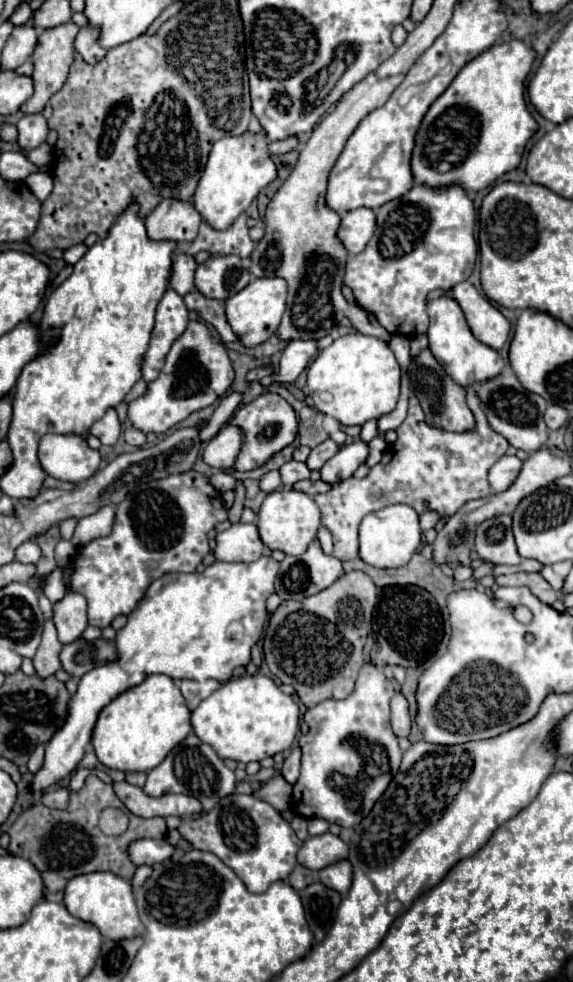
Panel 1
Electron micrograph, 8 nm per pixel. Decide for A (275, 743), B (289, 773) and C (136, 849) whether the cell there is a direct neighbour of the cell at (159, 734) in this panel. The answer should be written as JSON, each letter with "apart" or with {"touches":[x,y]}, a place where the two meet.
{"A":{"touches":[190,722]},"B":"apart","C":"apart"}

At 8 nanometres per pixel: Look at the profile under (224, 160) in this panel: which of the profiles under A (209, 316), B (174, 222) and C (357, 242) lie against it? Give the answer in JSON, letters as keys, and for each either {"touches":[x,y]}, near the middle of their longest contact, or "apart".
{"A":"apart","B":{"touches":[196,210]},"C":"apart"}

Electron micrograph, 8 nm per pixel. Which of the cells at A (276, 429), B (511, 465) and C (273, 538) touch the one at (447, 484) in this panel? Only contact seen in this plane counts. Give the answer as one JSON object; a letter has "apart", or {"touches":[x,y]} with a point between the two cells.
{"A":"apart","B":{"touches":[488,473]},"C":{"touches":[318,508]}}

